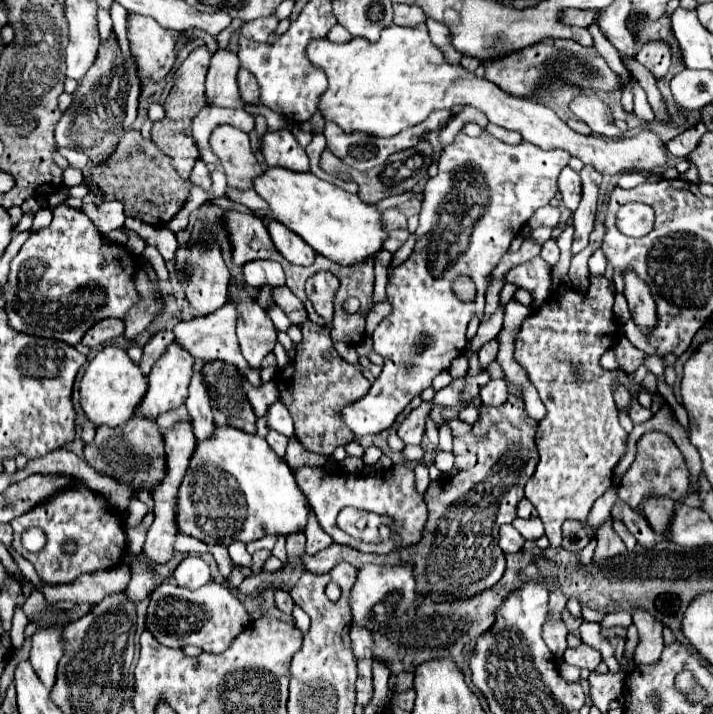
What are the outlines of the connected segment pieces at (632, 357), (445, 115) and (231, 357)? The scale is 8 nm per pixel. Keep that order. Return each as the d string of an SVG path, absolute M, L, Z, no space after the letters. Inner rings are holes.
M618 338L616 344L614 344L614 352L616 352L616 362L618 362L618 368L620 372L626 372L626 374L634 374L636 368L642 364L644 356L640 350L636 350L632 344L628 344L624 338Z
M434 110L424 122L420 122L420 124L416 124L416 126L412 126L412 128L408 128L396 136L390 136L390 138L374 138L374 136L368 136L362 132L344 132L336 122L326 122L324 136L328 140L328 150L332 150L338 158L342 158L348 166L352 166L356 170L370 170L378 164L384 164L390 154L404 150L404 148L414 148L424 138L424 134L444 128L446 122L450 122L452 118L454 118L452 110Z
M226 302L220 310L208 314L208 316L178 322L176 328L174 328L174 334L176 334L176 340L188 352L192 352L192 356L196 360L202 360L202 362L224 360L228 364L234 364L252 386L259 388L261 386L260 371L251 368L247 361L242 358L238 342L236 342L236 336L234 336L234 328L236 328L236 306L232 306L232 302Z

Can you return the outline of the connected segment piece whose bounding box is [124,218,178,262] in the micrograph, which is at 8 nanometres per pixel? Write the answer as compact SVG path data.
M126 218L124 226L138 232L148 244L158 246L158 250L166 262L170 262L174 258L174 250L178 246L178 242L176 242L174 232L170 232L166 226L150 226L138 218Z

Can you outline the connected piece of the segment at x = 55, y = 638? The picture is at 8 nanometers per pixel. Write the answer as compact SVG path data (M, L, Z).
M66 624L56 626L56 628L46 628L46 630L40 630L32 636L30 664L46 688L54 686L56 666L64 654L64 648L60 642L60 634L62 634L64 626Z

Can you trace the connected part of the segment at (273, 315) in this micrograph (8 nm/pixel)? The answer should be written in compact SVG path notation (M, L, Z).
M272 304L272 306L268 308L268 316L270 316L270 320L274 322L276 330L280 330L280 332L286 332L286 330L288 330L288 326L290 326L288 316L286 316L276 304Z

